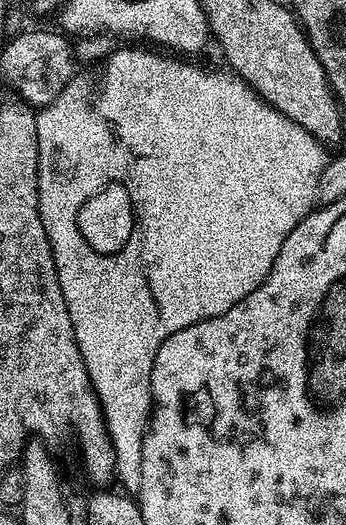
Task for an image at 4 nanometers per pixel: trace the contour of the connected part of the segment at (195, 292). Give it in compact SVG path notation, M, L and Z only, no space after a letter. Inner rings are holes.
M139 45L123 46L127 47L116 46L102 64L104 67L103 76L99 79L99 92L92 97L91 103L89 100L83 99L83 87L79 84L79 81L75 79L71 80L52 103L38 108L35 116L35 124L37 125L37 149L39 150L37 177L39 178L39 212L41 213L41 221L45 225L45 233L49 237L49 245L53 249L53 261L57 269L61 293L65 297L65 309L69 309L69 321L73 321L75 344L77 345L77 349L81 349L81 357L85 361L85 369L89 373L91 384L99 398L99 404L103 406L103 420L107 423L107 432L111 434L111 444L115 450L115 473L118 482L123 482L128 487L124 487L128 492L135 493L138 492L139 482L141 481L141 447L143 445L143 438L147 432L147 425L151 421L151 408L153 406L151 402L151 370L153 369L153 361L157 357L157 349L173 333L177 333L197 321L208 319L209 317L217 317L221 313L233 309L233 305L237 305L237 301L249 297L249 293L253 293L253 289L257 289L262 285L265 277L273 269L273 261L277 261L277 253L281 253L281 245L285 245L285 237L289 237L289 233L293 233L293 229L306 215L311 214L313 208L316 206L319 178L327 167L329 155L323 152L326 151L324 144L314 139L305 129L301 129L301 125L284 119L282 113L276 107L272 107L270 103L264 102L247 83L243 82L238 75L232 73L230 70L206 71L203 67L194 67L191 64L194 62L184 61L179 57L168 57L163 53L155 53L159 55L153 55L149 51L142 51L139 48L142 46Z

